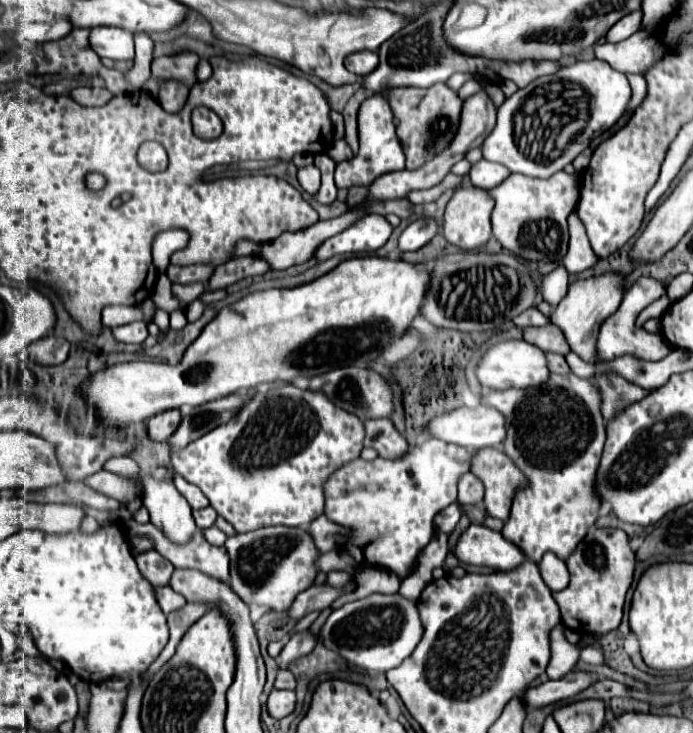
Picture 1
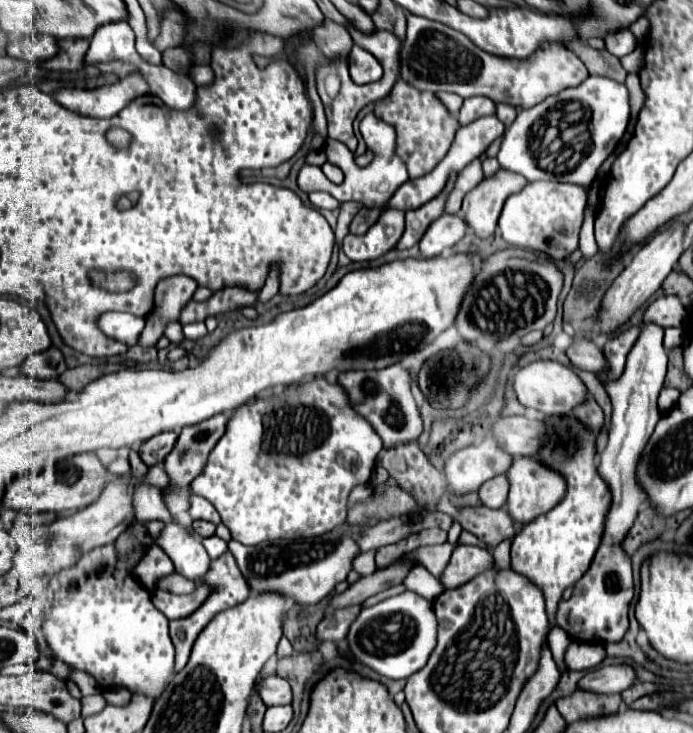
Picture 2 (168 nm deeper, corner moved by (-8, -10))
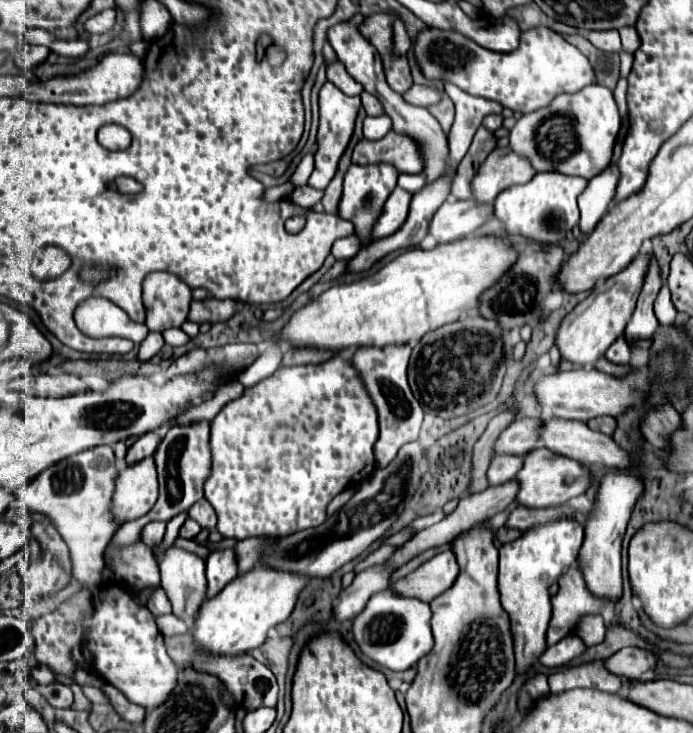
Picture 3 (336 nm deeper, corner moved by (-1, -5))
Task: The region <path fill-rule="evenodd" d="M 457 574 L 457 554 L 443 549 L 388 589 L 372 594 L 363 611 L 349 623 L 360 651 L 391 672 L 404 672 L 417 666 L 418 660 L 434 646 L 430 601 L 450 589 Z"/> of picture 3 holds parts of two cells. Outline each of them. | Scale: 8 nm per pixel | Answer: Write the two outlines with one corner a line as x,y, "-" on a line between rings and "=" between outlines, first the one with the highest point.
441,550
435,557
420,565
413,573
390,585
405,597
418,598
429,603
452,587
458,574
457,554
=
389,587
372,594
363,611
350,621
349,627
354,641
366,657
391,672
404,672
417,666
418,660
434,646
431,617
429,603
418,598
405,597

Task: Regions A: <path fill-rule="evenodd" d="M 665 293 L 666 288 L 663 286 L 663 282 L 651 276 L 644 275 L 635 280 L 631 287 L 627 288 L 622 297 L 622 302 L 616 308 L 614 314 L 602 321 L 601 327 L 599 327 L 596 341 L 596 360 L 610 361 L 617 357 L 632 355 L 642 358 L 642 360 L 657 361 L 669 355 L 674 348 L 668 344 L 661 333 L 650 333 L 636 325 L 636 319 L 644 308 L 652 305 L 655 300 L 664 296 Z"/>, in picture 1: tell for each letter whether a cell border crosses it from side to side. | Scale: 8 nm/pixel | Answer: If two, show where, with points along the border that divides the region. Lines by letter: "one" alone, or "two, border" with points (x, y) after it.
A: one

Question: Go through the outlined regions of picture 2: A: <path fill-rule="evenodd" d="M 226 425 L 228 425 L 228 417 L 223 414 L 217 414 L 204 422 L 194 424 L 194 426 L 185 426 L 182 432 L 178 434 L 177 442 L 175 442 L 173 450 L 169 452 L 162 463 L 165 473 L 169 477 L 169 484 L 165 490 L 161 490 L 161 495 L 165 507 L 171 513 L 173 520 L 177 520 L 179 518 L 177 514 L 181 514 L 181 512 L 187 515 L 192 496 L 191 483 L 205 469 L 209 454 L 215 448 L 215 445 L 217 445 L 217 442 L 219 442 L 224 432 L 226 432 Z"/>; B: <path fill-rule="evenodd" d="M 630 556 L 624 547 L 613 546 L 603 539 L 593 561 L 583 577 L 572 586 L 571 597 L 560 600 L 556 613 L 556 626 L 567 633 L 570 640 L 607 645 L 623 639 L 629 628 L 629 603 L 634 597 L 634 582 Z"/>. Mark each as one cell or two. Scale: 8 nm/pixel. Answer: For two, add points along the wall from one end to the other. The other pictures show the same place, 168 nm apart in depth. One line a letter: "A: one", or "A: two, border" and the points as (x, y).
A: one
B: one

